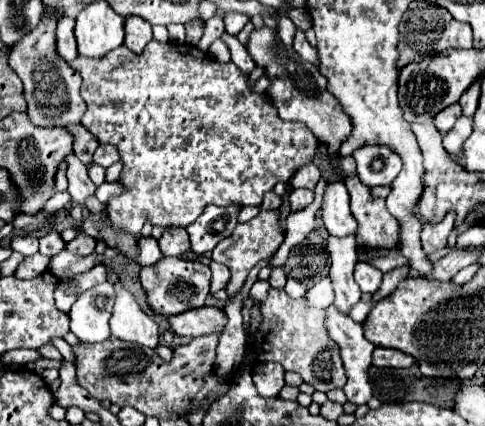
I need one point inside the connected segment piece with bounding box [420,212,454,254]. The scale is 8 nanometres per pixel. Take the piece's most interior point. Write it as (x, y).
(434, 236)

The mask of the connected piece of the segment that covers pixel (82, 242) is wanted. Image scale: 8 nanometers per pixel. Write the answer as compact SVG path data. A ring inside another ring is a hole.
M78 234L72 242L66 244L66 250L72 252L72 254L82 254L82 256L88 256L92 254L96 248L96 240L92 236L86 236L86 234Z

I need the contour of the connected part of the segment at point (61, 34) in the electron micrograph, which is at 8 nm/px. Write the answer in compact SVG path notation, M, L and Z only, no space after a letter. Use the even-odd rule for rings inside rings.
M64 16L58 22L58 28L56 28L56 52L66 62L72 62L78 56L76 40L74 40L74 18Z

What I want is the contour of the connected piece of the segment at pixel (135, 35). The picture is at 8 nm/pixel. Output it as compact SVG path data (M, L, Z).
M126 16L126 38L124 46L128 46L132 52L140 54L144 46L152 40L152 26L146 20L140 20L138 16Z

